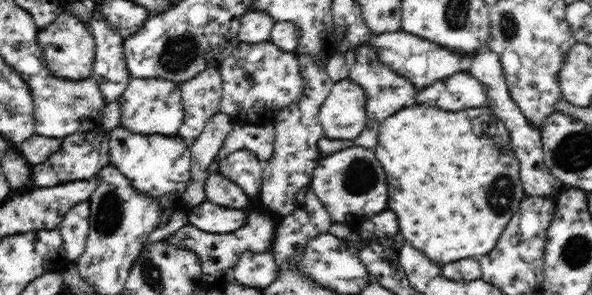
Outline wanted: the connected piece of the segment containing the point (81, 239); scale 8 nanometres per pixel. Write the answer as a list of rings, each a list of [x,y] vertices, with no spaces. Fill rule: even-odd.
[[[88,201],[79,203],[65,213],[63,221],[57,227],[64,242],[67,259],[74,264],[86,249],[89,215],[91,210],[89,210]]]

